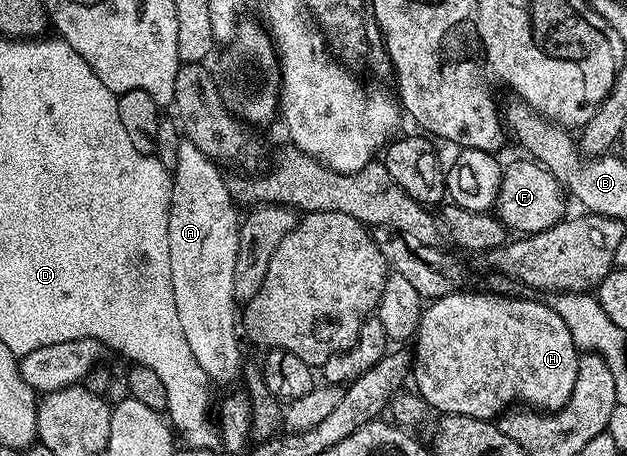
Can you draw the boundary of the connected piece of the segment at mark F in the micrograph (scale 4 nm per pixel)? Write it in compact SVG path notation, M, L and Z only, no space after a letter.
M513 161L504 166L501 182L499 183L499 195L495 206L495 216L505 224L506 230L517 235L528 235L547 231L555 223L559 223L566 216L566 194L561 184L536 161Z

